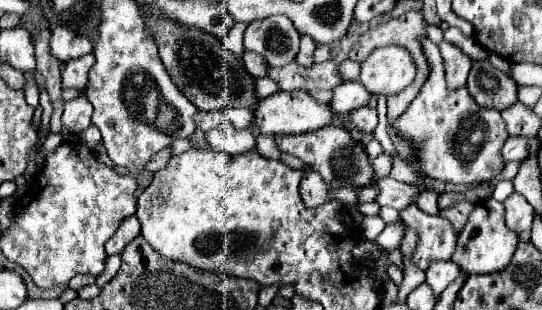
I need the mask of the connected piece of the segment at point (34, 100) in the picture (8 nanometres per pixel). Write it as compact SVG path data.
M24 74L24 76L26 76L26 90L24 90L26 100L28 100L30 106L38 108L38 88L34 84L34 76L32 74Z

